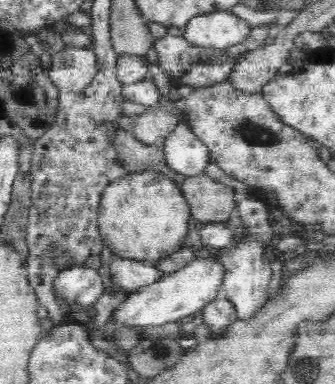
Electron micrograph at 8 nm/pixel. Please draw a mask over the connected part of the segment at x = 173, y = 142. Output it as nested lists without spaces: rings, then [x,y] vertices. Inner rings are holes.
[[[180,123],[177,129],[161,144],[167,162],[176,172],[187,176],[200,175],[210,164],[208,145]]]

